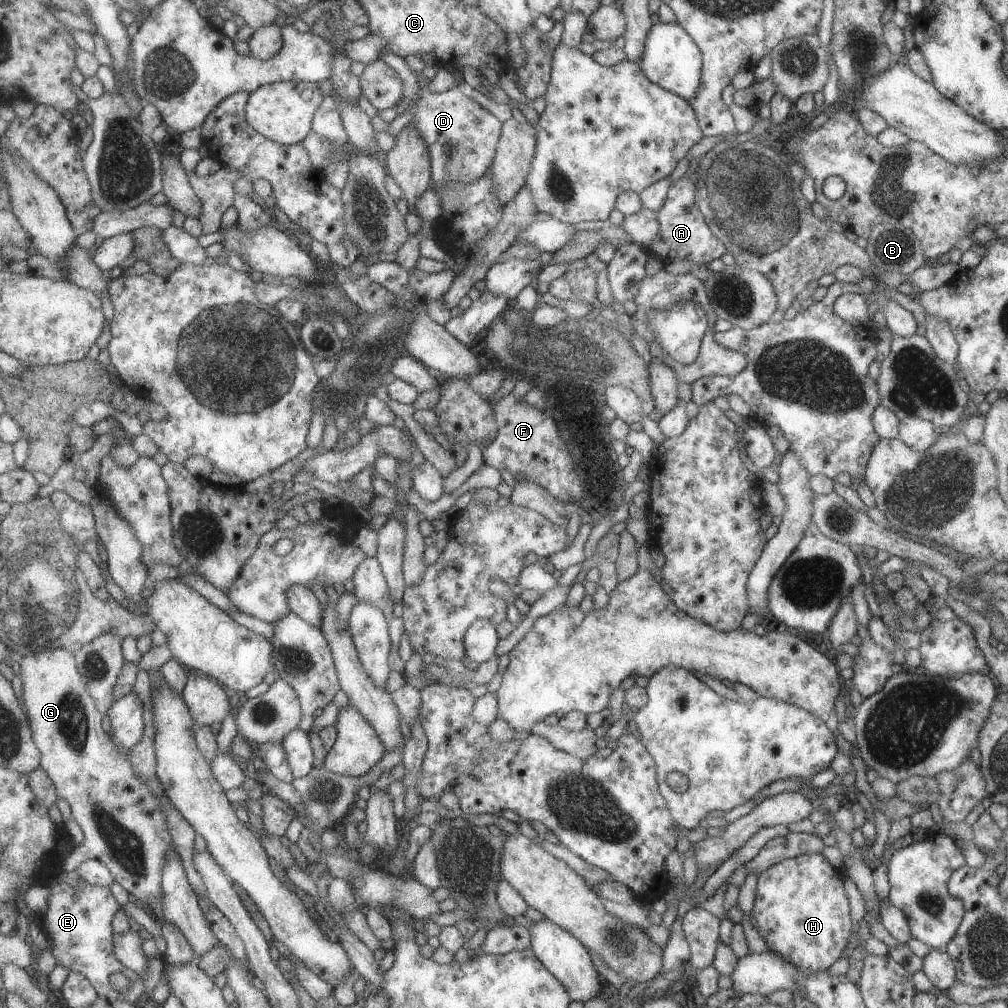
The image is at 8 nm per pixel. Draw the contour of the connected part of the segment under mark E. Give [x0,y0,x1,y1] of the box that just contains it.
[43,879,145,1005]

